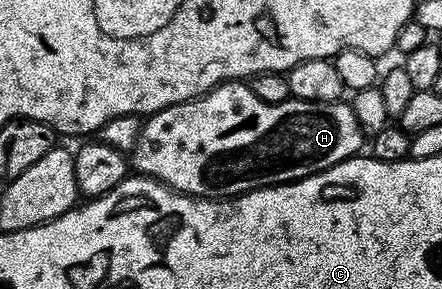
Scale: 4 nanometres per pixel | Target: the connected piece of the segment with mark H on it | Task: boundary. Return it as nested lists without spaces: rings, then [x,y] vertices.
[[[225,82],[217,84],[204,96],[151,113],[140,127],[136,145],[130,153],[130,164],[139,175],[161,180],[175,192],[219,200],[259,188],[289,184],[322,170],[330,170],[330,166],[357,155],[363,144],[365,147],[366,133],[360,128],[358,118],[354,118],[351,103],[343,99],[310,102],[290,98],[286,102],[271,104],[262,102],[247,83]]]

